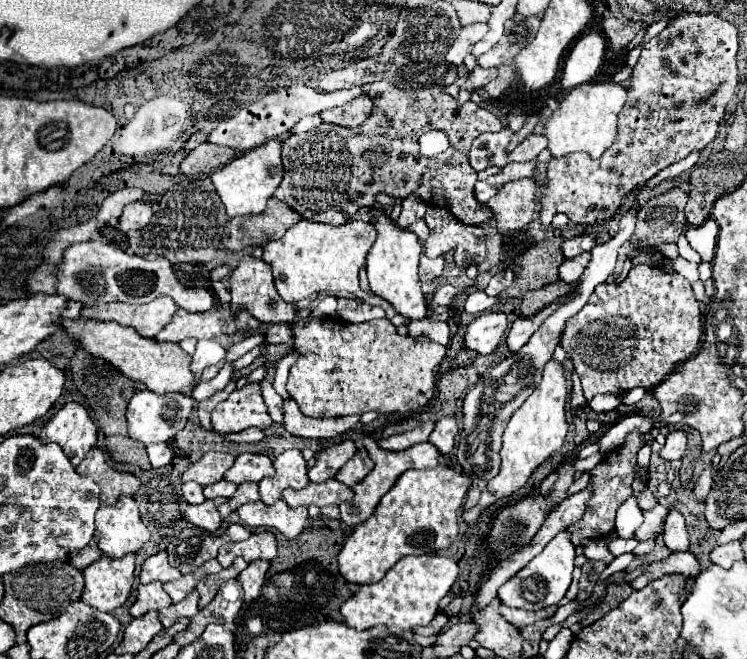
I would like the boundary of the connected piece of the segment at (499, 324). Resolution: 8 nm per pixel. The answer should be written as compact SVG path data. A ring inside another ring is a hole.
M483 312L469 324L465 332L465 346L479 354L491 354L505 336L507 328L509 316L505 312Z

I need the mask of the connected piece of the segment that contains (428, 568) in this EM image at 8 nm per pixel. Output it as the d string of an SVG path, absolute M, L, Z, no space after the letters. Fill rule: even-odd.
M407 556L401 558L379 582L361 586L343 606L341 616L345 624L357 630L367 630L377 624L397 626L399 630L411 630L415 626L425 626L437 614L439 600L449 592L459 574L457 562L447 556Z

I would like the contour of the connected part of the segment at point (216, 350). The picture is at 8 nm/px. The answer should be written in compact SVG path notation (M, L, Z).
M203 338L197 342L197 350L193 354L193 364L191 364L191 370L195 368L195 374L201 374L201 370L205 366L211 366L211 364L217 364L225 358L225 352L223 352L223 346L215 340L215 338Z

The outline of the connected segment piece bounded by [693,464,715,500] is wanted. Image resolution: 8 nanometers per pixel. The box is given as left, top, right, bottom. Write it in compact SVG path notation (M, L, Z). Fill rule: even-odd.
M709 464L709 466L703 468L703 472L701 472L701 476L699 476L697 484L695 484L695 490L693 490L693 494L695 494L699 500L705 500L705 496L709 494L709 490L711 490L711 486L713 486L713 474L715 474L713 464Z

